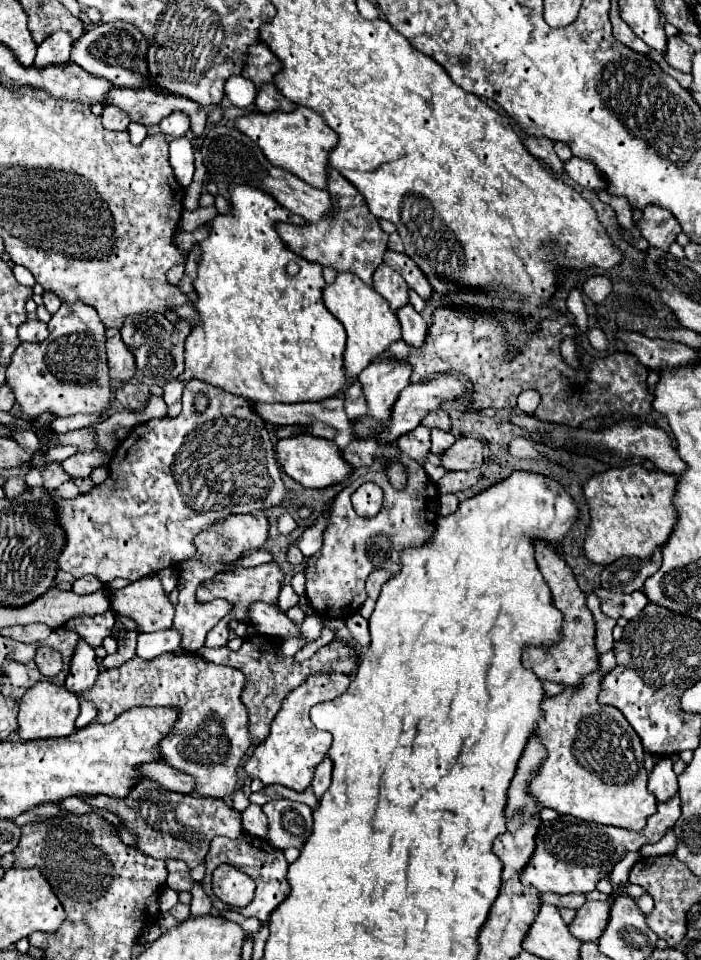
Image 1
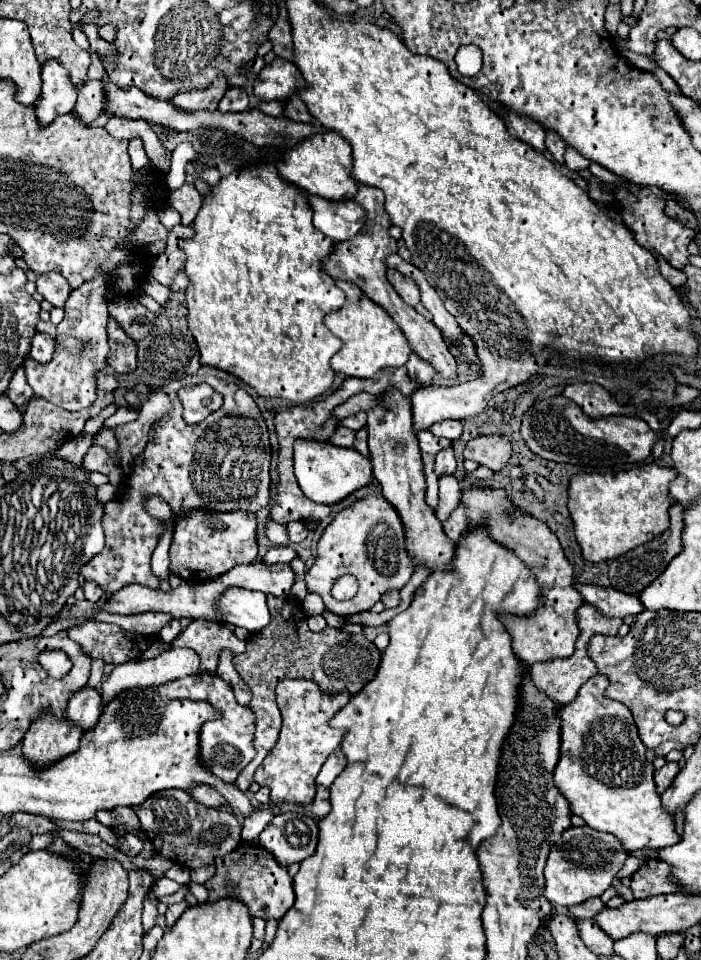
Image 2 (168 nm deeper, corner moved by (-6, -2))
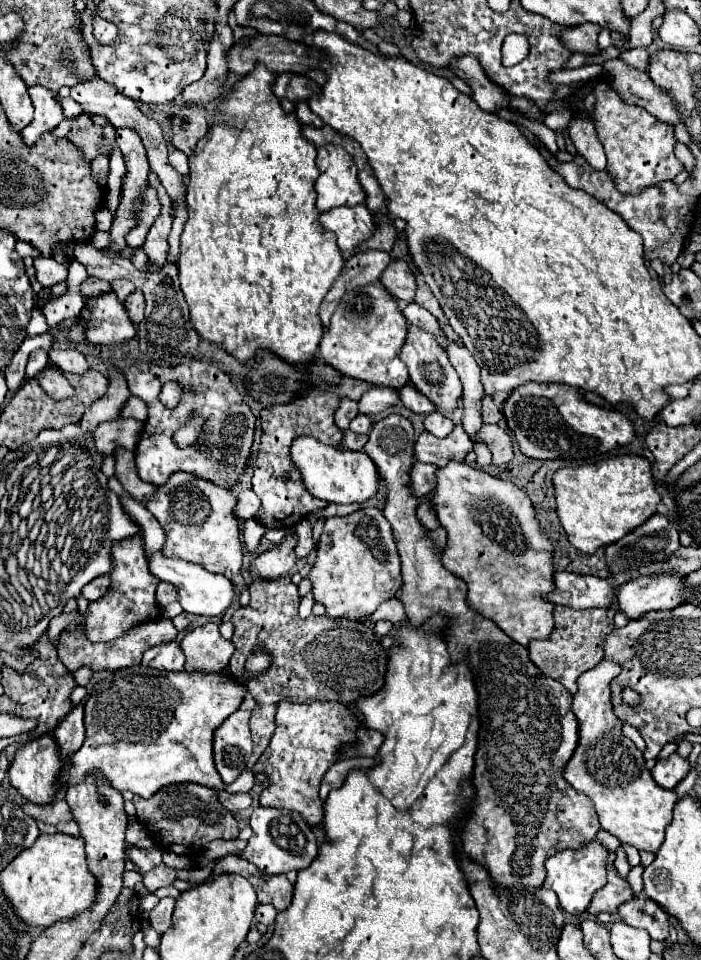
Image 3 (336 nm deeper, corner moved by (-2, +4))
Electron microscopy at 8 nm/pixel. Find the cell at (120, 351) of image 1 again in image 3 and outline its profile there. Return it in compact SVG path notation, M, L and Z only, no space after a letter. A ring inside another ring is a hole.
M115 293L91 297L91 327L87 331L87 341L93 345L129 343L137 333Z

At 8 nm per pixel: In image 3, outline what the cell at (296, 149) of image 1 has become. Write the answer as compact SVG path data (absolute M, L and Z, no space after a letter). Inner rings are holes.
M325 143L317 147L319 177L315 191L319 195L319 211L329 211L337 205L357 205L365 201L365 191L357 177L357 167L351 155L341 145Z

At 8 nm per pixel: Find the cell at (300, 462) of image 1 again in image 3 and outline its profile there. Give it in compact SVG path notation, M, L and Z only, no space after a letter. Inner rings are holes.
M297 437L291 445L291 463L299 469L305 489L329 503L363 503L375 495L379 475L375 463L363 451L349 451L323 445L313 437Z

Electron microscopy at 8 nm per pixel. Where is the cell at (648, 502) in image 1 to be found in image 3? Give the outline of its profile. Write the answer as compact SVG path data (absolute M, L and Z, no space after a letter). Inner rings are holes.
M621 455L595 464L559 469L553 475L557 515L567 533L567 539L579 551L593 555L599 547L607 547L623 535L641 527L651 519L661 503L657 483L651 473L651 463L639 455Z

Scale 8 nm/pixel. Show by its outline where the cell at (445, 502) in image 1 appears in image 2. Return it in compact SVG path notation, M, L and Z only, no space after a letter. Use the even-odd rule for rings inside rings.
M459 505L451 515L449 515L449 519L443 523L443 529L445 529L445 535L451 539L451 541L459 541L459 537L461 537L461 533L465 531L465 527L467 527L467 517L465 517L465 507L463 505Z

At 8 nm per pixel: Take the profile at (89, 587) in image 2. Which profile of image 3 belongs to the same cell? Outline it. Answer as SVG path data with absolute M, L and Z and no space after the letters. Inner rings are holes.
M101 575L101 577L95 577L91 583L87 583L85 587L83 587L83 591L81 591L81 595L85 597L85 599L89 599L89 601L95 601L95 599L99 599L107 589L109 589L109 575Z

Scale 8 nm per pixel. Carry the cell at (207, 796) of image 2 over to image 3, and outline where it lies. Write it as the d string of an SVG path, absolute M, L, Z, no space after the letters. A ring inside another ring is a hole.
M215 791L219 803L229 809L231 813L239 813L241 809L247 809L251 805L249 793L227 793L227 791Z

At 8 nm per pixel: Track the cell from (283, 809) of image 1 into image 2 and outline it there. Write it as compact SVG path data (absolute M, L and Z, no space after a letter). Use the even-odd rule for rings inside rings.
M279 813L259 835L259 845L269 849L279 865L301 863L317 847L317 819L303 813Z

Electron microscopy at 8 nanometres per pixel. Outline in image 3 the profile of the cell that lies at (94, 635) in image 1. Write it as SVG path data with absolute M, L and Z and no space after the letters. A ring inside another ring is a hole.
M155 619L149 623L137 623L131 629L127 629L121 637L107 641L107 643L91 643L87 639L85 627L79 625L75 631L63 631L61 633L61 649L59 649L59 659L65 663L65 667L69 667L71 671L77 671L79 667L87 665L93 671L105 671L105 669L121 669L121 667L131 667L131 665L139 665L141 657L147 649L159 645L159 643L167 643L173 641L177 637L177 629L169 619Z

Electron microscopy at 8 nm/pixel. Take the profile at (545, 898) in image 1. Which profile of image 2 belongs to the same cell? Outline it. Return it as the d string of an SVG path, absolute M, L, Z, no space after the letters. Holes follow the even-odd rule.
M597 897L597 899L585 901L583 905L573 905L573 907L571 907L571 915L577 917L577 919L593 919L603 907L605 907L603 901Z

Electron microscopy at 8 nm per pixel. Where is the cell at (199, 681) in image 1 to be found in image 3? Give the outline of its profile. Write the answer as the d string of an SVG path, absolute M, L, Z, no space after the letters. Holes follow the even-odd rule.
M235 711L225 719L225 725L215 729L213 735L215 767L227 785L239 777L251 757L249 717L249 711Z

